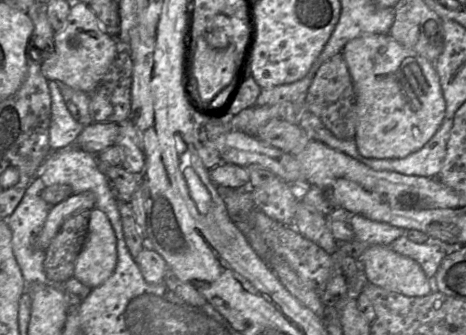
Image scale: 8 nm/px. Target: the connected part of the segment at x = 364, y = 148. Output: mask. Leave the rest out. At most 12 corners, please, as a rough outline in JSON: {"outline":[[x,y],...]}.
{"outline":[[390,34],[342,49],[361,156],[404,158],[445,115],[434,63]]}

